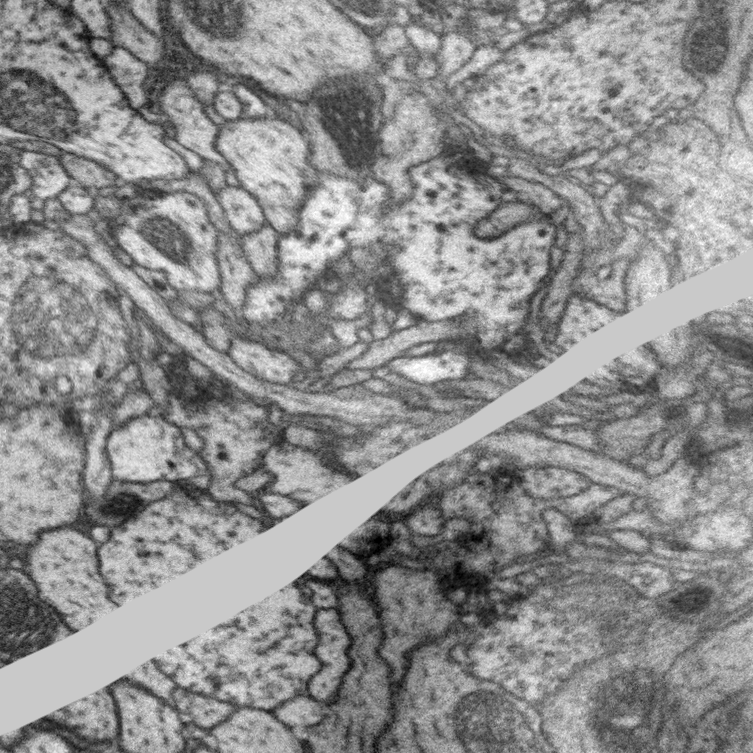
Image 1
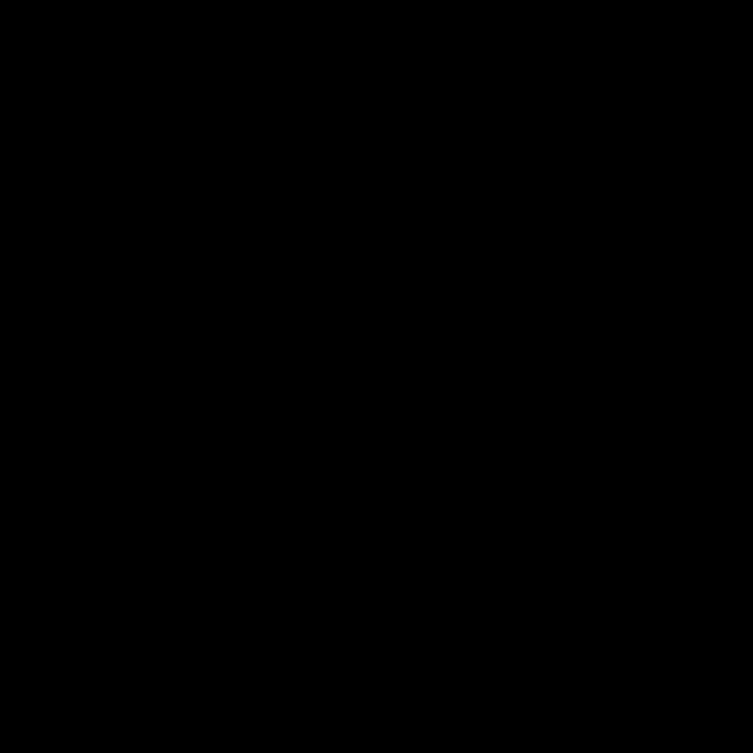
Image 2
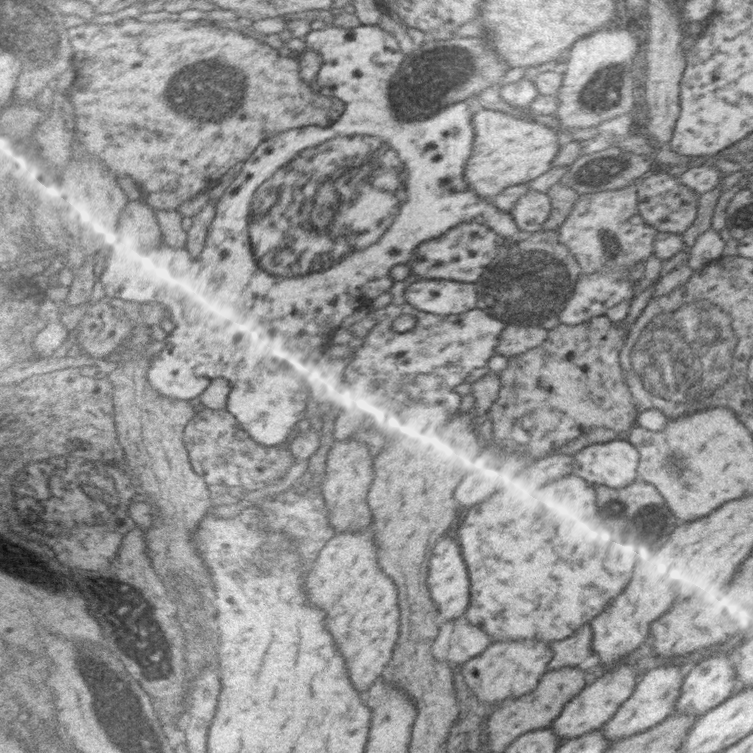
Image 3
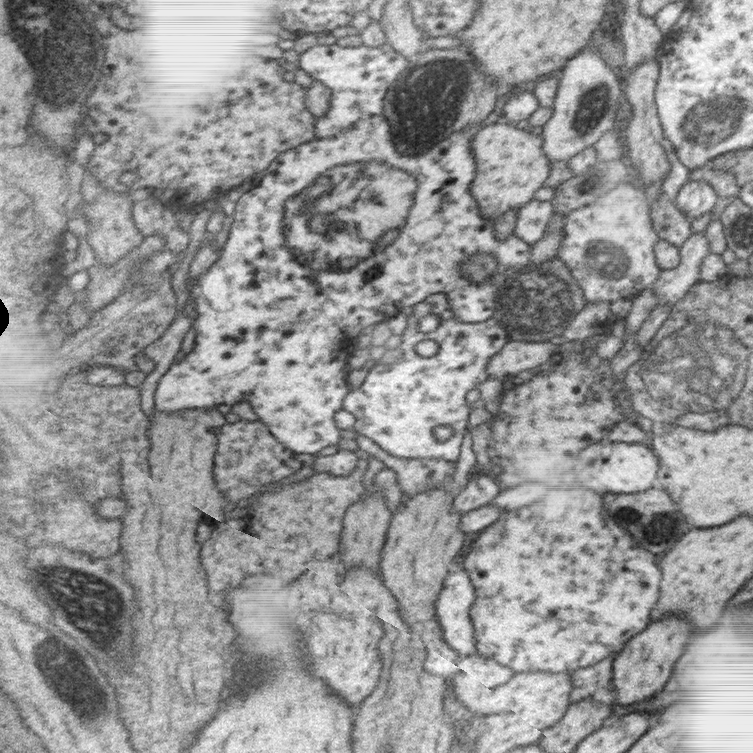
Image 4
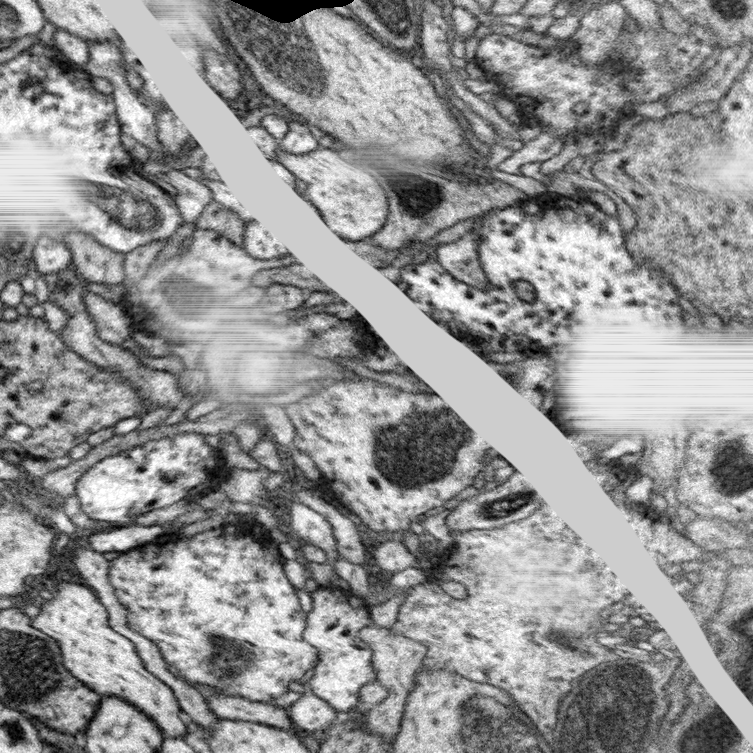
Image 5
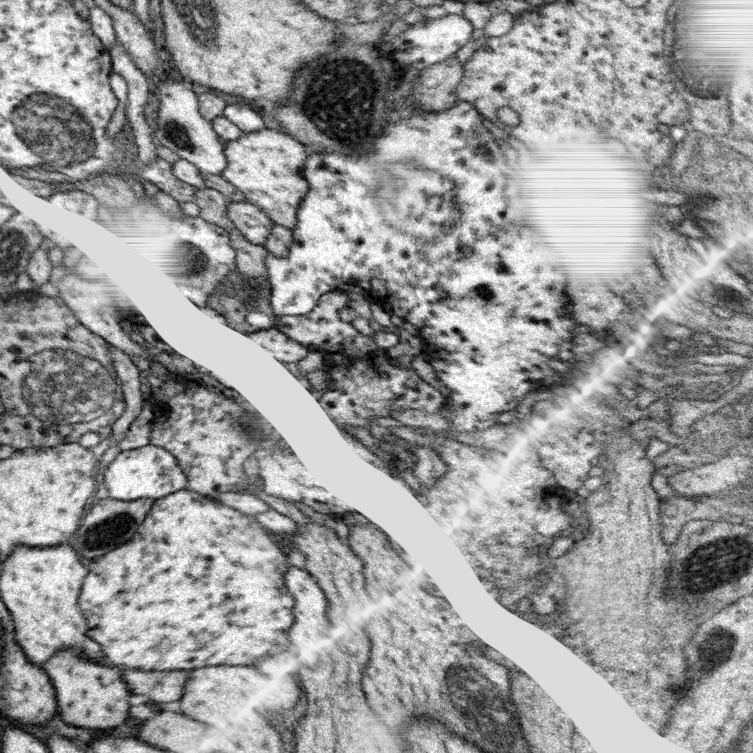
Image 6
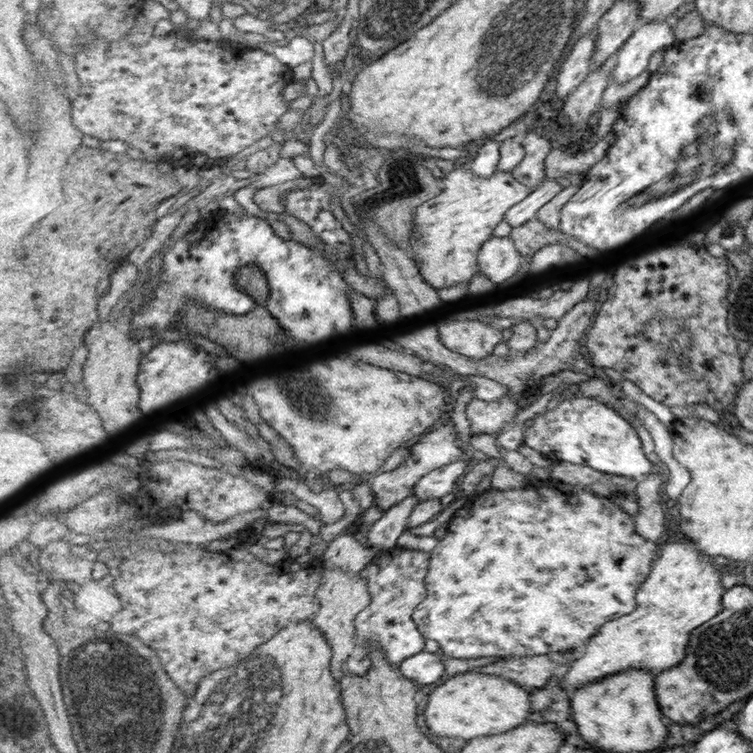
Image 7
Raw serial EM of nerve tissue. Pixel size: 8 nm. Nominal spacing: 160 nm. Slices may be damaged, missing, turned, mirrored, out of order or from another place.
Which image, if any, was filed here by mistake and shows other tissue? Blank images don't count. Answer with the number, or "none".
none

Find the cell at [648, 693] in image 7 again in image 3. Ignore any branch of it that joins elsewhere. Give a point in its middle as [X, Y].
[623, 626]

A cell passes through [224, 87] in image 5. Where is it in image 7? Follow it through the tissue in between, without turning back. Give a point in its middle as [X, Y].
[574, 69]

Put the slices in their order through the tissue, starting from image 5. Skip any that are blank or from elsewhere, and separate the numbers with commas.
5, 7, 1, 6, 4, 3

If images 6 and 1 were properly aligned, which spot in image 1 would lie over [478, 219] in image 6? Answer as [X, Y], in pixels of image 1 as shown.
[480, 221]

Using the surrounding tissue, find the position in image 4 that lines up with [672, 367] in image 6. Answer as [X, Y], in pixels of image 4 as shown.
[131, 398]

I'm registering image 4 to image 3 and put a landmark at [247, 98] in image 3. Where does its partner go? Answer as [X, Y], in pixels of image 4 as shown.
[258, 115]

